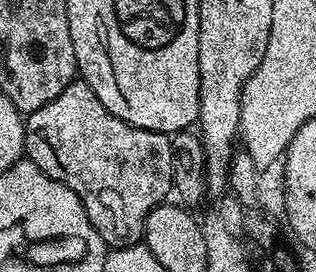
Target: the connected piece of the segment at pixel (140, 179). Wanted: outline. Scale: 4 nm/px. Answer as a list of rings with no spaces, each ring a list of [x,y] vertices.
[[[82,79],[71,81],[62,91],[62,95],[58,95],[58,99],[50,99],[50,103],[46,103],[46,107],[38,107],[38,111],[27,114],[24,123],[24,151],[27,160],[34,162],[46,175],[50,175],[50,179],[54,179],[58,183],[70,187],[70,191],[74,191],[74,195],[78,195],[82,207],[86,207],[86,215],[90,219],[90,223],[94,223],[94,231],[98,231],[98,235],[102,235],[104,244],[108,247],[141,244],[144,239],[146,215],[150,215],[150,211],[155,205],[165,204],[172,193],[169,134],[139,129],[122,119],[118,119],[118,115],[114,115],[110,111],[106,111],[106,107],[102,107],[98,95],[94,95],[92,88]]]

